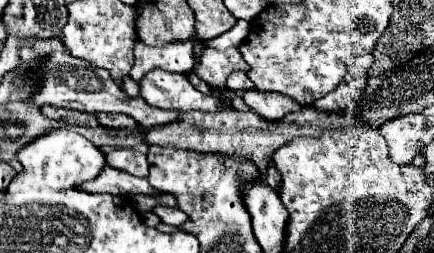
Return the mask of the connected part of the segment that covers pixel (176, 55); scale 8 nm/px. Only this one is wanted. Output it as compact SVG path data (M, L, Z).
M142 41L136 43L134 49L136 63L130 71L130 77L140 83L140 77L144 77L152 69L164 69L168 73L182 73L190 75L194 67L192 57L192 43L172 43L164 47L148 47Z

